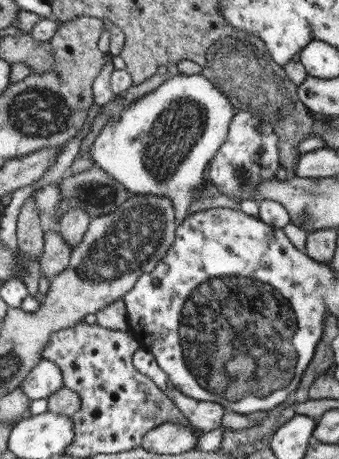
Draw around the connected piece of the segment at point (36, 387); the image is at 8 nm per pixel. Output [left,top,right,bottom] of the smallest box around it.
[20,358,64,402]

